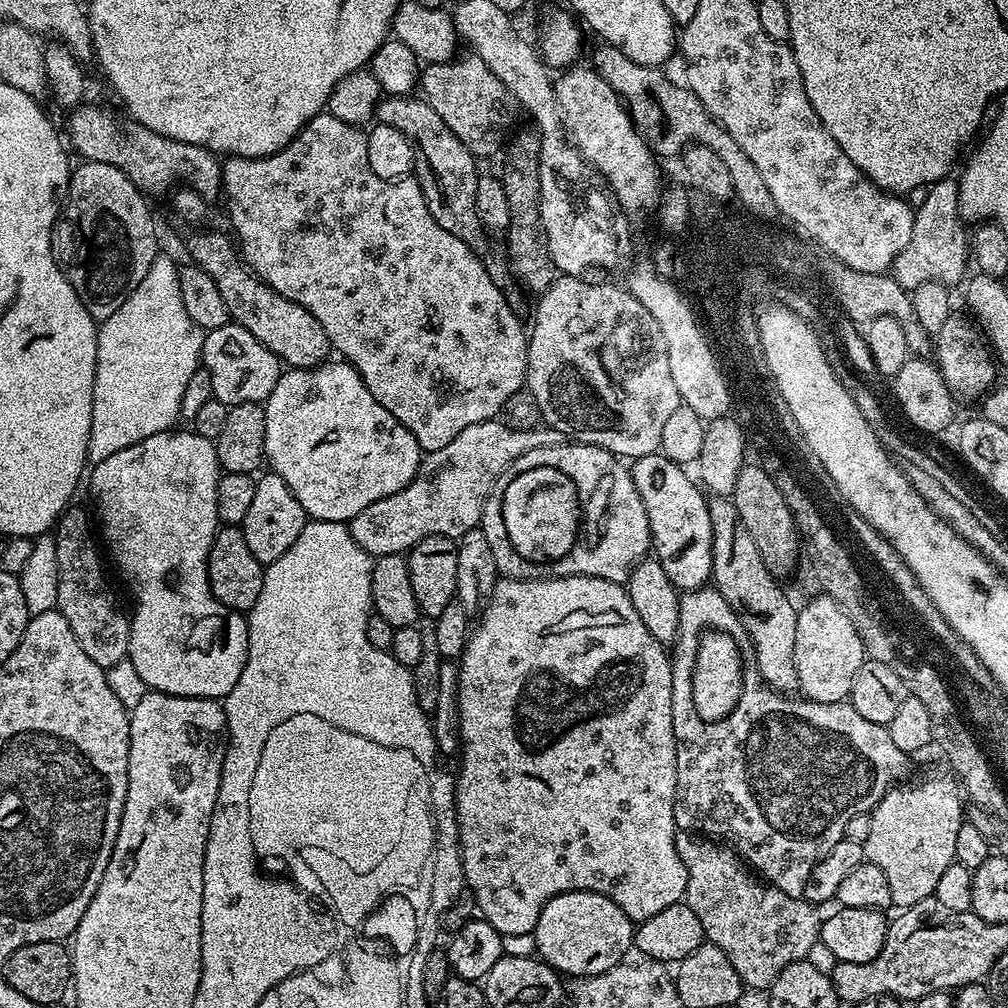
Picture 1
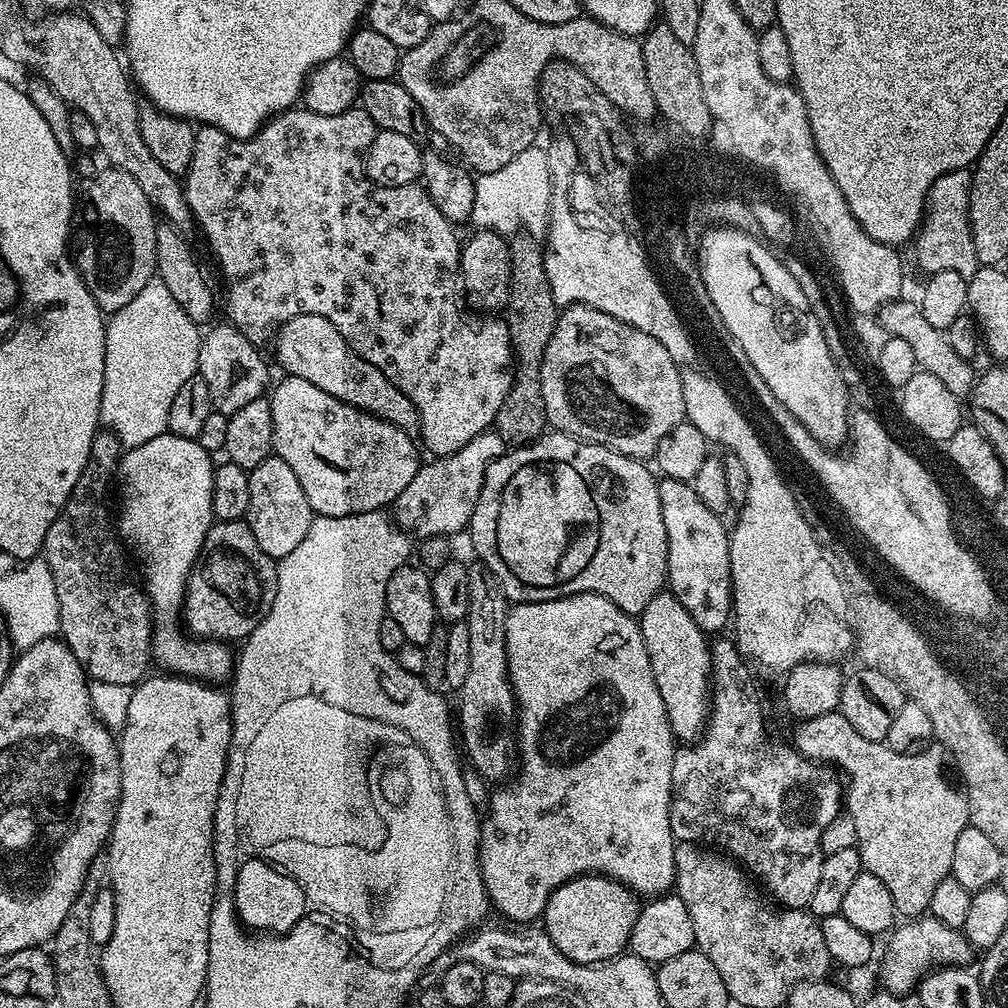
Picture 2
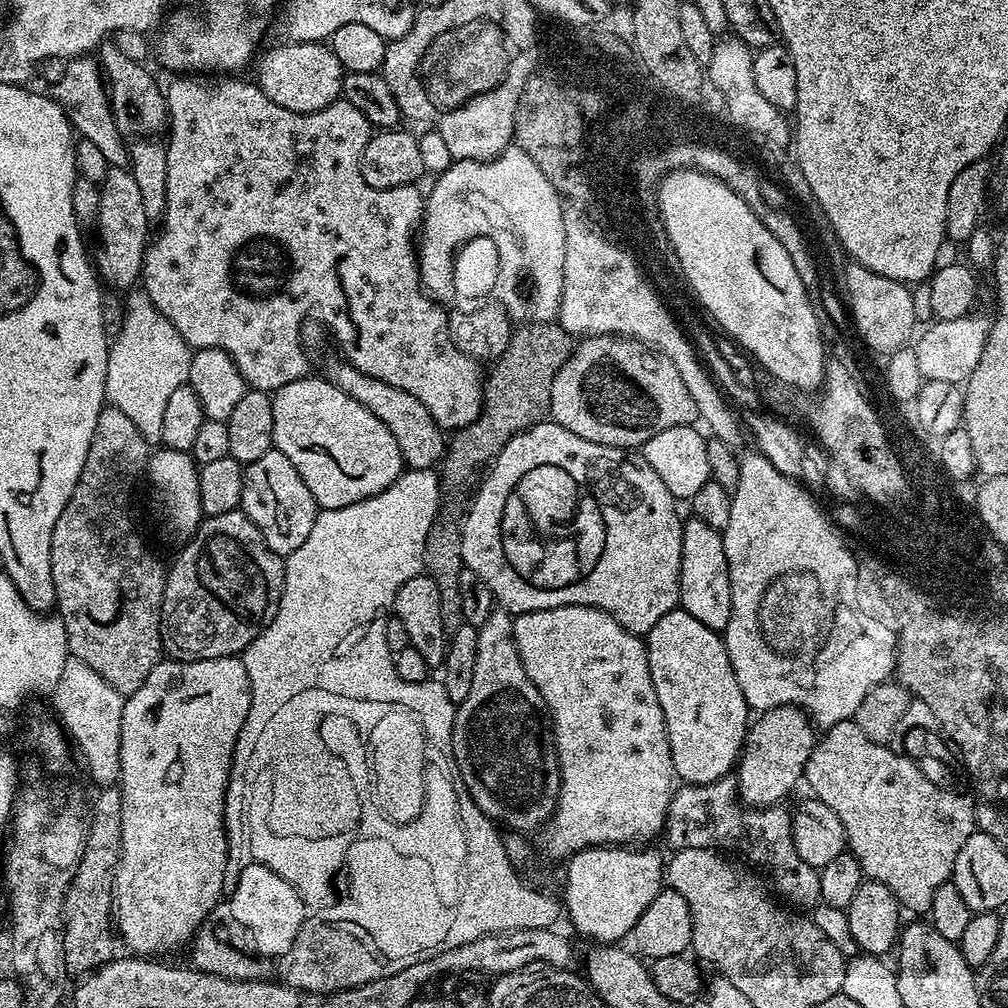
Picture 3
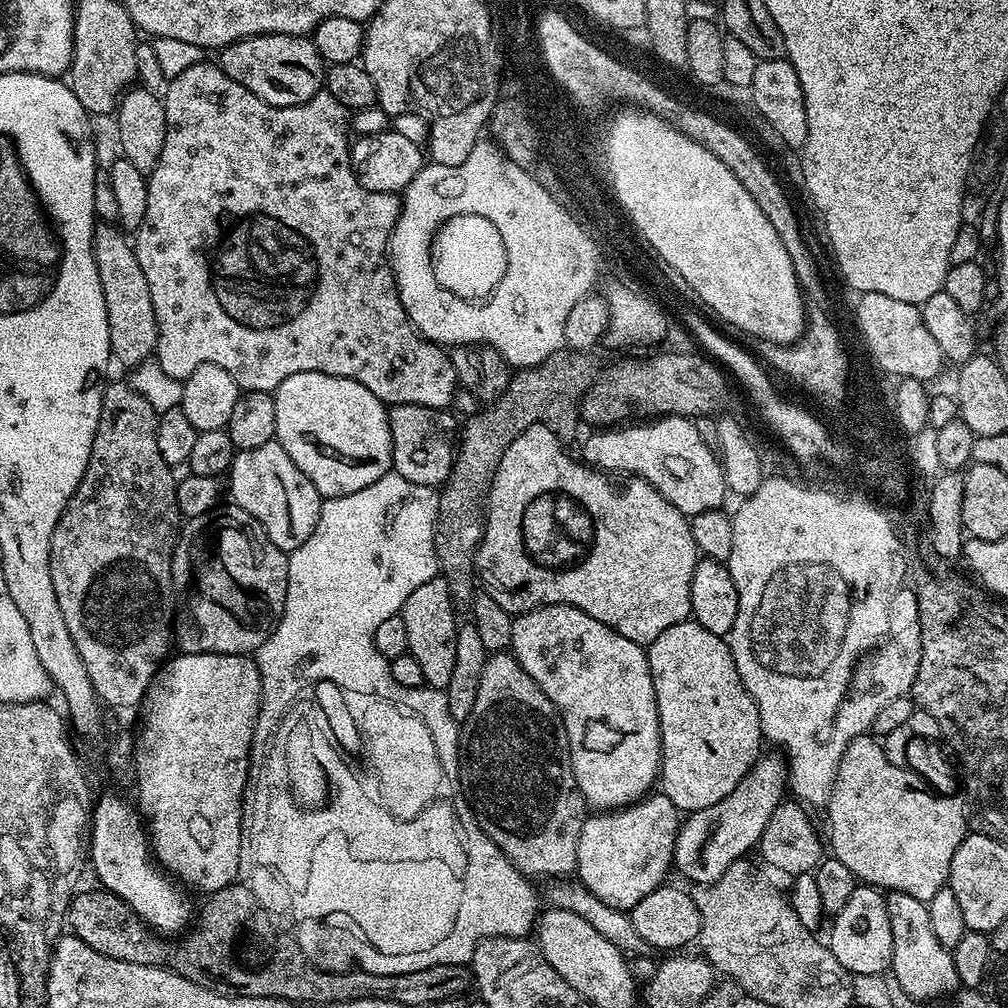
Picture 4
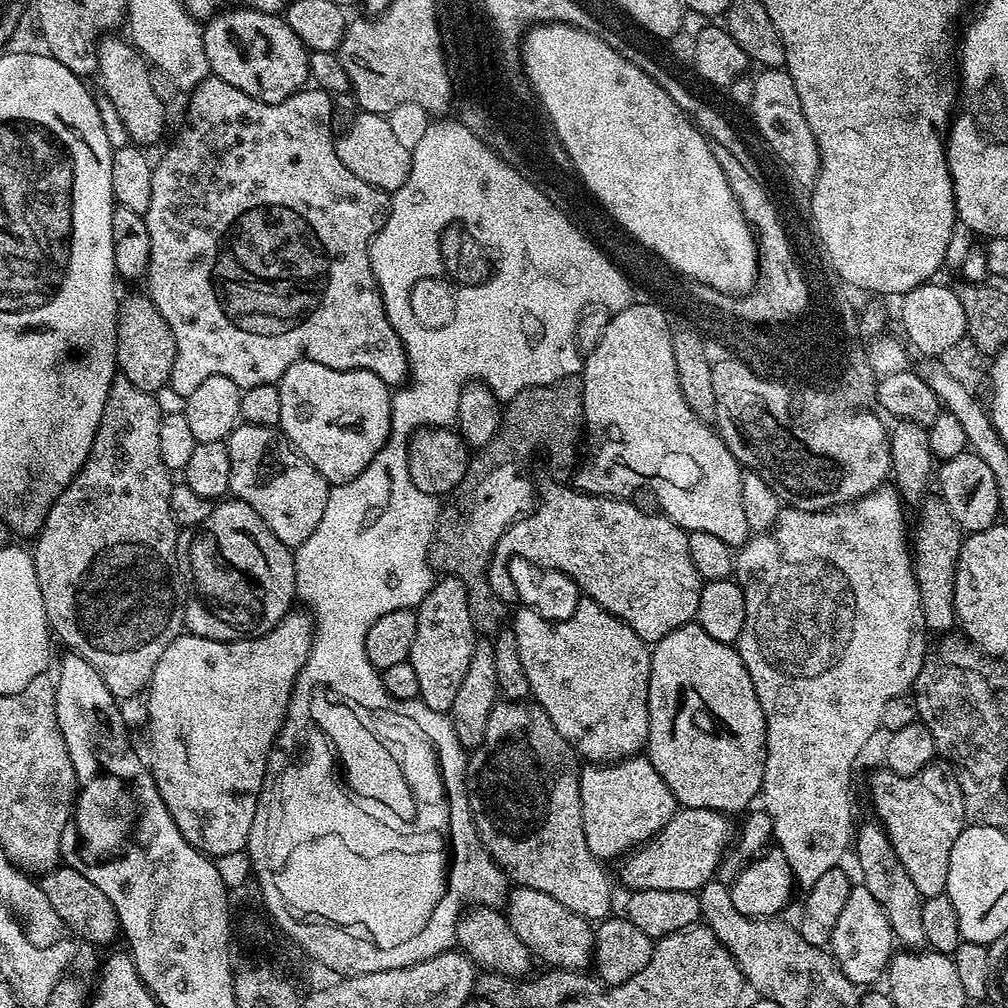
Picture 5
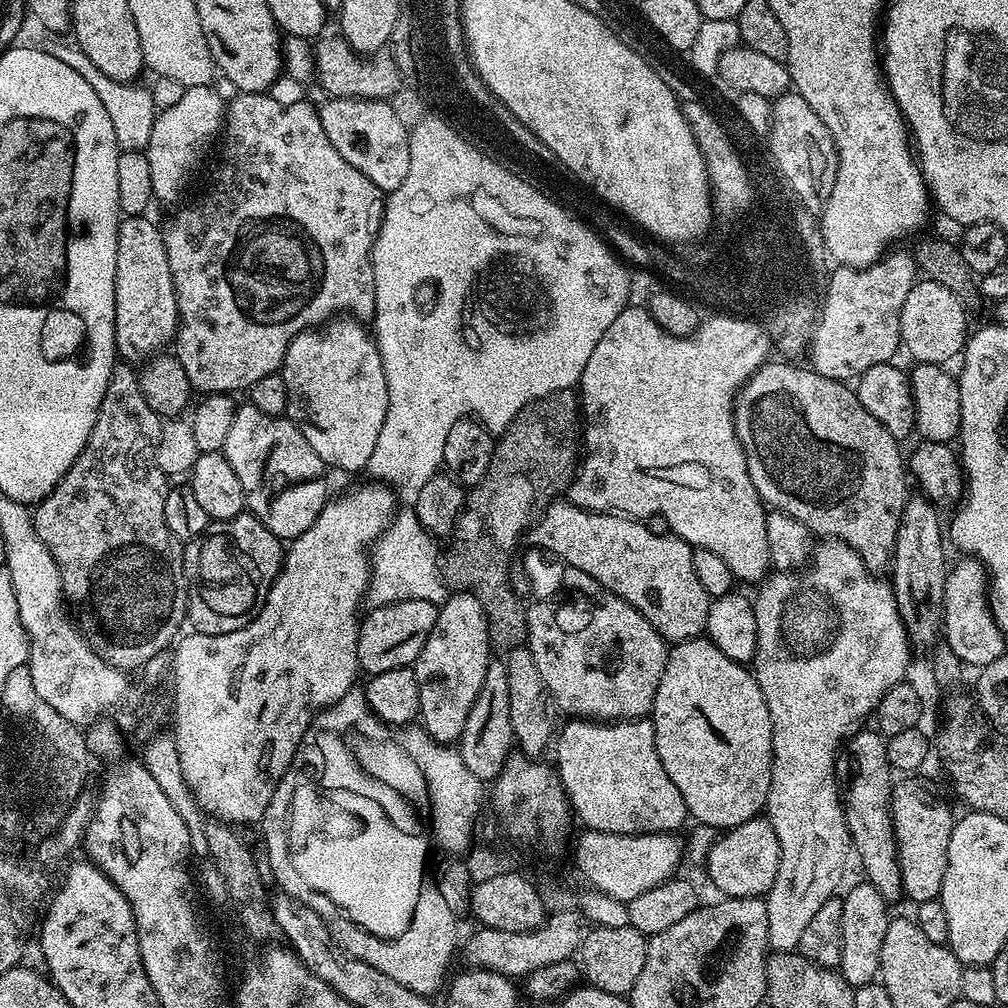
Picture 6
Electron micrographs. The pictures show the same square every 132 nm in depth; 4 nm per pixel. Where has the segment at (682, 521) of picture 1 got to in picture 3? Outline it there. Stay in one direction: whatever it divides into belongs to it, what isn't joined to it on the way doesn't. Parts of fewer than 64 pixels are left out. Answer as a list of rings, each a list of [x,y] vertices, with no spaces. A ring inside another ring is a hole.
[[[695,518],[685,519],[683,525],[679,607],[698,618],[702,626],[710,626],[710,630],[723,633],[730,622],[732,591],[721,529],[712,528],[706,522]]]

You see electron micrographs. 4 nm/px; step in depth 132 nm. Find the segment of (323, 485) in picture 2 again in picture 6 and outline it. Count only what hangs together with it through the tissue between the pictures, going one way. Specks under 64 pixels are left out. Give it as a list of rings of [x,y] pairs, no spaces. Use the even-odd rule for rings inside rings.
[[[333,318],[315,328],[310,328],[306,332],[299,332],[290,342],[290,346],[284,355],[282,365],[282,375],[286,382],[286,402],[288,410],[287,419],[298,426],[298,430],[306,438],[306,442],[310,442],[310,446],[314,446],[314,454],[318,454],[318,458],[322,458],[322,462],[329,469],[341,468],[344,472],[356,472],[367,469],[370,462],[370,454],[374,454],[374,446],[378,446],[378,434],[382,434],[382,422],[386,422],[386,410],[388,409],[388,391],[386,390],[386,374],[382,370],[382,358],[380,351],[376,348],[375,339],[370,335],[363,323],[351,318]]]

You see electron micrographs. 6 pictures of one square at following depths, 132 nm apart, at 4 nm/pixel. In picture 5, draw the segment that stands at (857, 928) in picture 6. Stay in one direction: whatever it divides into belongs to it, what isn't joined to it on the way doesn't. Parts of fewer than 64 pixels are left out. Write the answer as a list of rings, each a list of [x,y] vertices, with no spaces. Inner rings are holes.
[[[853,886],[850,898],[846,898],[846,907],[834,925],[834,934],[830,945],[830,955],[836,965],[857,986],[872,986],[876,979],[883,977],[888,971],[888,962],[894,955],[894,937],[890,930],[890,922],[886,922],[886,914],[882,906],[870,890],[862,886]]]

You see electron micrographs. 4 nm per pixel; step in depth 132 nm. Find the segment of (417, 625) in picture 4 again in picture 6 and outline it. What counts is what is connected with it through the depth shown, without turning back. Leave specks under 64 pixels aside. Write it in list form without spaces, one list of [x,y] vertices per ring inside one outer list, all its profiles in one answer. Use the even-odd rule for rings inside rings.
[[[453,591],[448,599],[439,605],[439,610],[434,630],[430,630],[430,638],[426,638],[426,646],[422,646],[422,654],[418,654],[414,665],[420,695],[418,720],[429,738],[438,744],[452,746],[459,741],[462,726],[466,726],[466,718],[470,714],[470,706],[474,706],[474,698],[478,698],[478,690],[482,690],[482,678],[486,678],[490,663],[488,623],[482,610],[482,602],[478,602],[478,598],[474,598],[474,594],[469,592]]]

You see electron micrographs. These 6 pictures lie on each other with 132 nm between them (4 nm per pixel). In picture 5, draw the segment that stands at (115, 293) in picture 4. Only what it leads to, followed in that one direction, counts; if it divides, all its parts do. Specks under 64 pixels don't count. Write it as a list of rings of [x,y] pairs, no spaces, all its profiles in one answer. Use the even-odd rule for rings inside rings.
[[[140,292],[119,301],[116,315],[115,358],[119,373],[143,392],[156,393],[167,385],[177,354],[174,336],[149,297]]]

